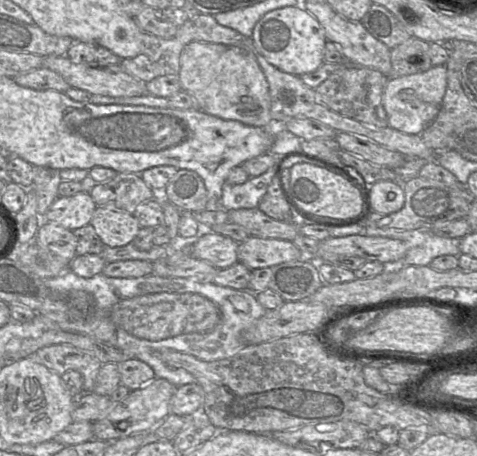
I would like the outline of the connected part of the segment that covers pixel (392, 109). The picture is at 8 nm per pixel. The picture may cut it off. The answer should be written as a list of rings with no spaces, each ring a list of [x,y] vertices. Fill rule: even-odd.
[[[444,65],[401,77],[389,77],[382,94],[382,105],[387,114],[388,126],[406,134],[421,134],[435,119],[447,87],[447,70]]]

